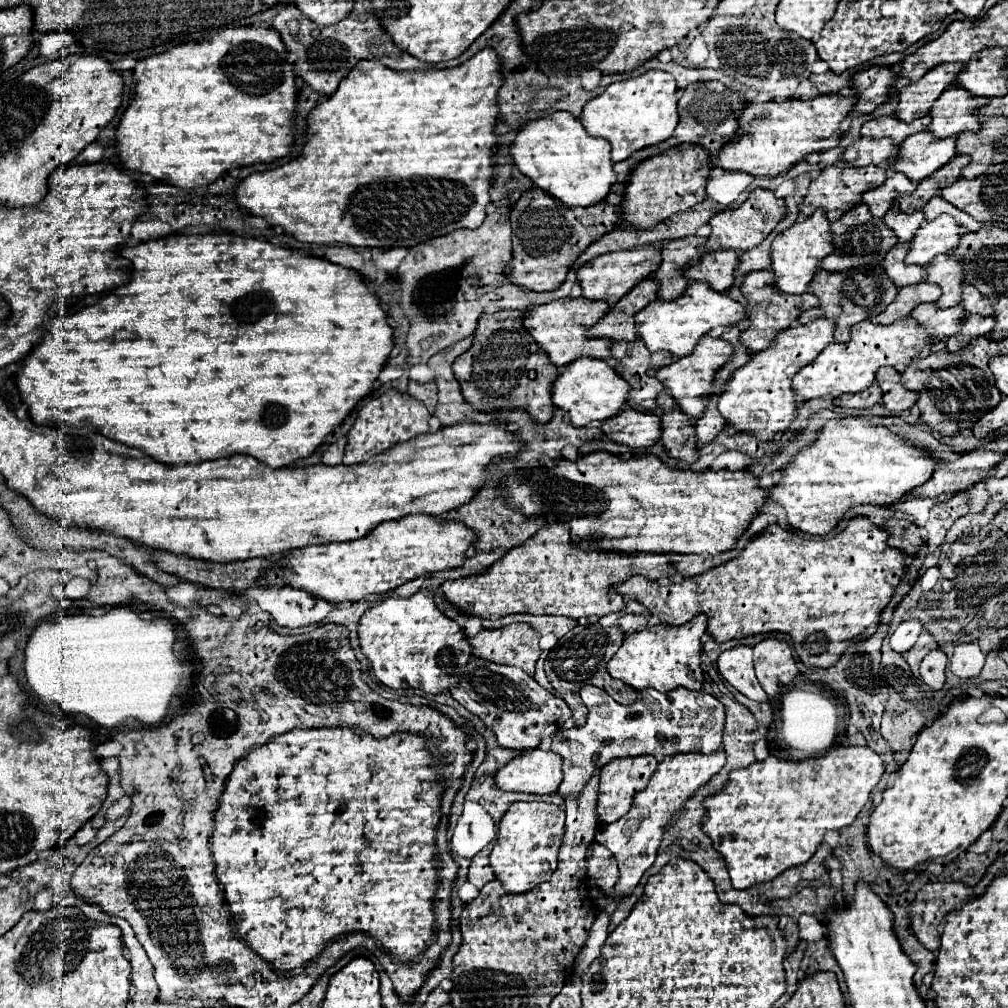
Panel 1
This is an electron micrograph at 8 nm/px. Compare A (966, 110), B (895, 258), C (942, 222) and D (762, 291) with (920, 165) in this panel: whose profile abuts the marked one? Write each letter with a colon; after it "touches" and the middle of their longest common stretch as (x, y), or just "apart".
A: touches (940, 138)
B: apart
C: apart
D: apart

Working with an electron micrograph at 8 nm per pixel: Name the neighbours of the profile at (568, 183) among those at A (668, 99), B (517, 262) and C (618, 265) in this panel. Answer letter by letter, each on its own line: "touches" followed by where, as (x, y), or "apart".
A: touches (599, 137)
B: touches (580, 206)
C: apart

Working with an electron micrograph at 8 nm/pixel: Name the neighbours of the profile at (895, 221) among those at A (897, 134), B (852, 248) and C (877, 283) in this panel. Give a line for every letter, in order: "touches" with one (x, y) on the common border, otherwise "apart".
A: apart
B: touches (892, 229)
C: apart

